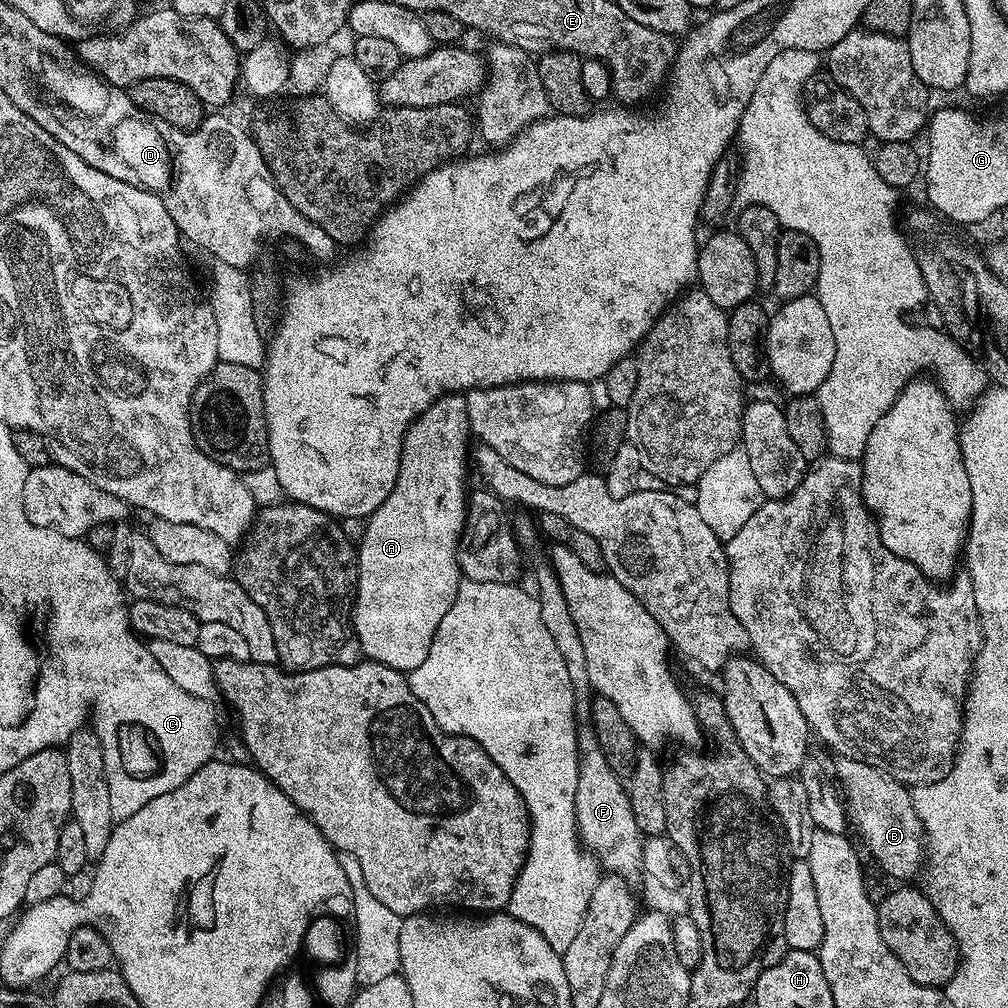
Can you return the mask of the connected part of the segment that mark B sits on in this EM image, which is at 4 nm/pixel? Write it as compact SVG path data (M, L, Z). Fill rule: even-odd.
M847 758L837 759L836 776L846 801L847 819L860 831L868 852L896 882L912 882L921 875L926 860L924 827L914 810L909 785L902 784L880 768Z

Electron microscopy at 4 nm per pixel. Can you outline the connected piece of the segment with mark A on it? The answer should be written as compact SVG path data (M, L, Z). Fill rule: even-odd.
M450 392L446 396L439 396L408 427L408 432L404 436L402 454L400 455L398 482L394 482L394 490L390 490L386 502L382 502L382 506L378 506L378 510L374 510L372 515L367 517L364 533L360 535L358 541L356 565L360 567L360 573L356 583L352 626L356 629L356 636L360 639L361 653L367 659L376 661L377 664L385 664L405 674L413 672L418 666L422 666L423 660L426 659L426 654L430 654L430 646L432 645L434 634L438 630L438 622L442 622L442 618L446 618L446 610L450 610L450 606L458 594L458 586L462 579L458 550L460 549L460 535L464 533L464 523L468 517L468 498L470 495L470 487L468 488L468 468L470 472L470 448L468 452L468 440L471 441L472 439L470 414L466 414L466 395L459 392Z

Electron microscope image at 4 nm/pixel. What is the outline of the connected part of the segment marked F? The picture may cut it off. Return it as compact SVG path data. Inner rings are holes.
M584 722L577 727L576 741L580 747L580 769L574 806L581 845L596 857L601 869L632 878L635 872L641 871L645 839L636 815L632 813L625 781L614 770L610 770L610 762L606 762L606 754L602 754L596 729L591 723Z

